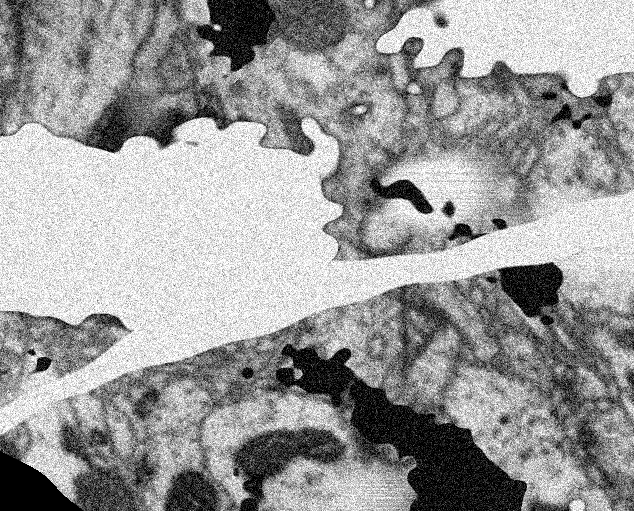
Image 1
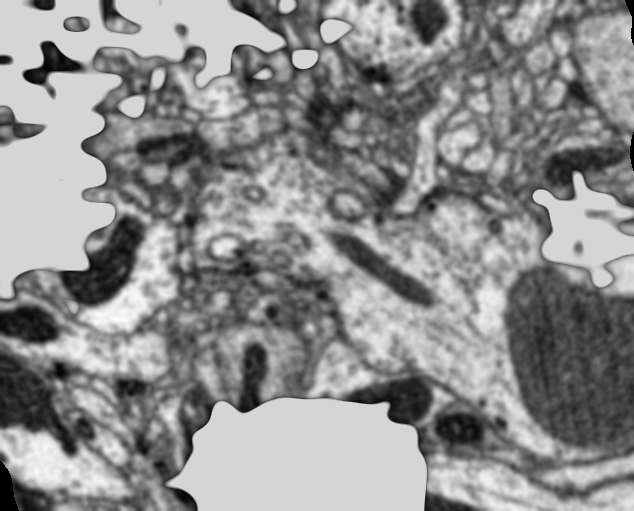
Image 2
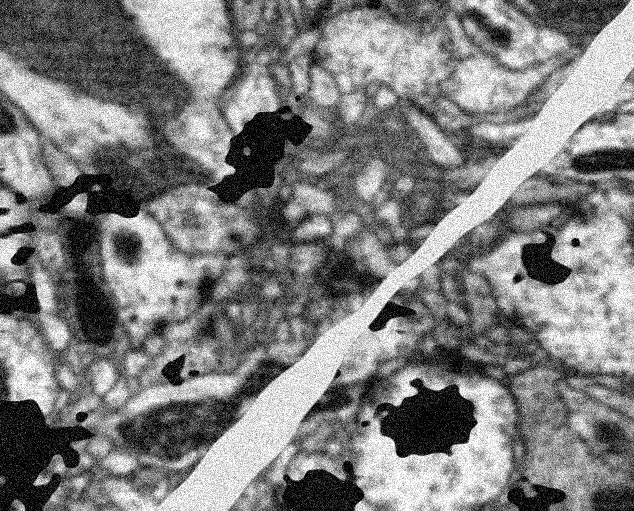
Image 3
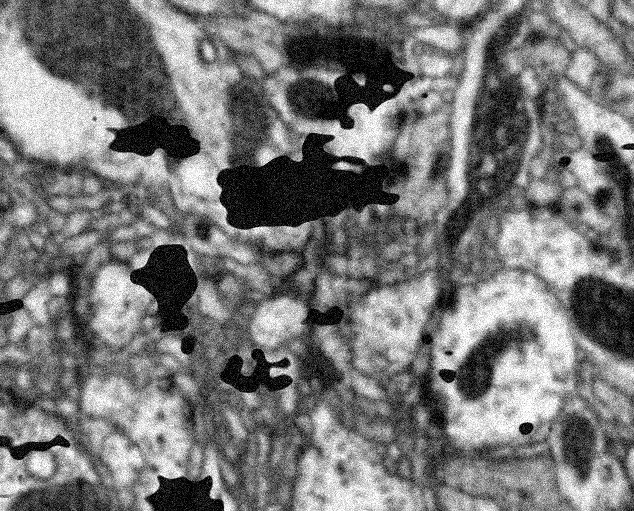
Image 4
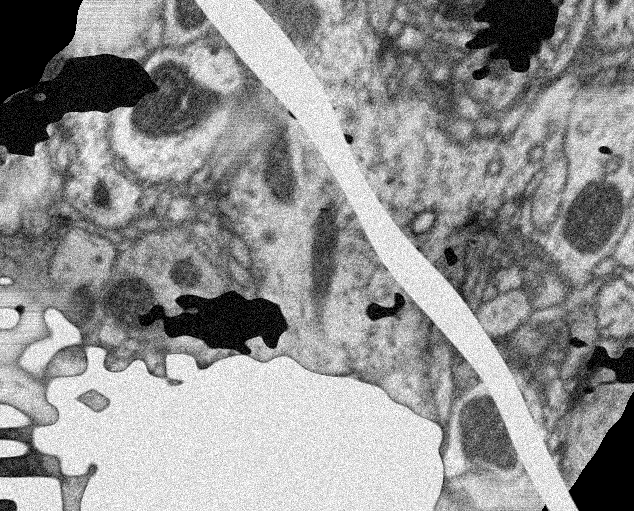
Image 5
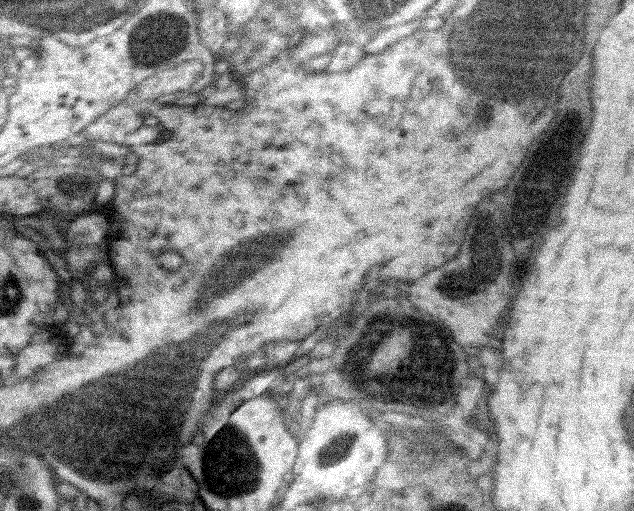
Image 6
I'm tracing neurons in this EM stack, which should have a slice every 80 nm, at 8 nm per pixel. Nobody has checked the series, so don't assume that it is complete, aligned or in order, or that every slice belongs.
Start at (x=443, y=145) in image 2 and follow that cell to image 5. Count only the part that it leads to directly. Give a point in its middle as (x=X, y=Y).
(x=498, y=317)

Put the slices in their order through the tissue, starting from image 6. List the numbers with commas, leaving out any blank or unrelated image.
6, 5, 2, 1, 4, 3

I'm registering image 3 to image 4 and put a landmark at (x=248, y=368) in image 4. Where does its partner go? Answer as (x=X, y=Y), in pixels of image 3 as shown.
(x=398, y=170)

